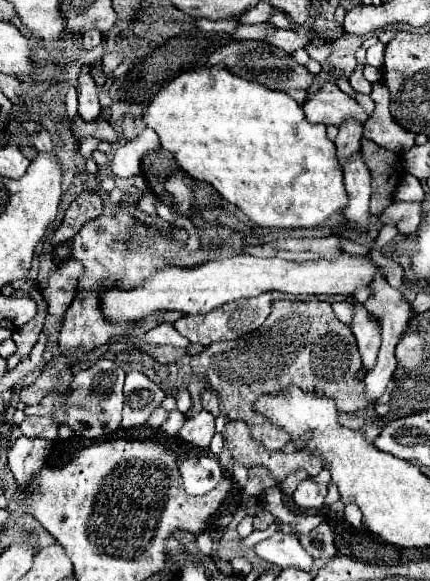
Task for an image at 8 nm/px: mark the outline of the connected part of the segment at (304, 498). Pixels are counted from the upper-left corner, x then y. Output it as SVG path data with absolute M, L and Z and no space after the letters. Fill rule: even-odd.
M315 478L303 480L293 492L293 500L301 508L321 508L327 498L327 484L315 482Z

